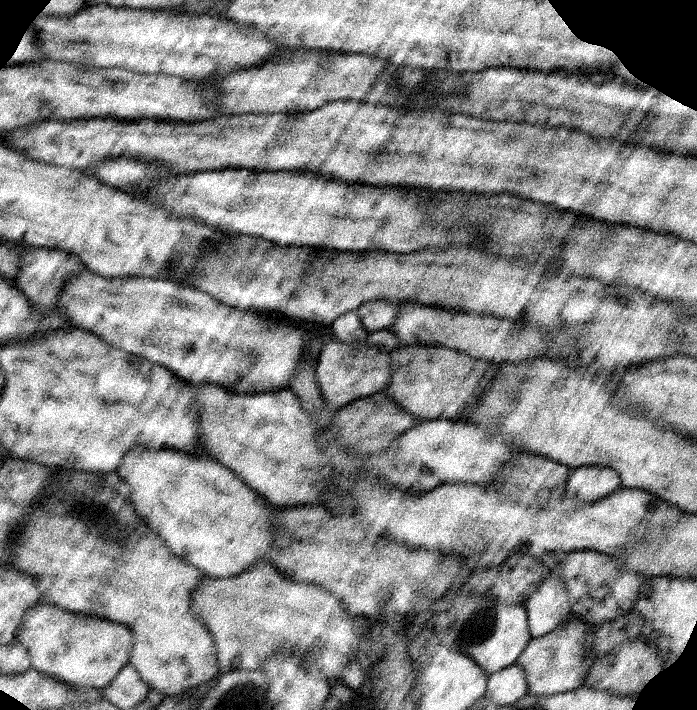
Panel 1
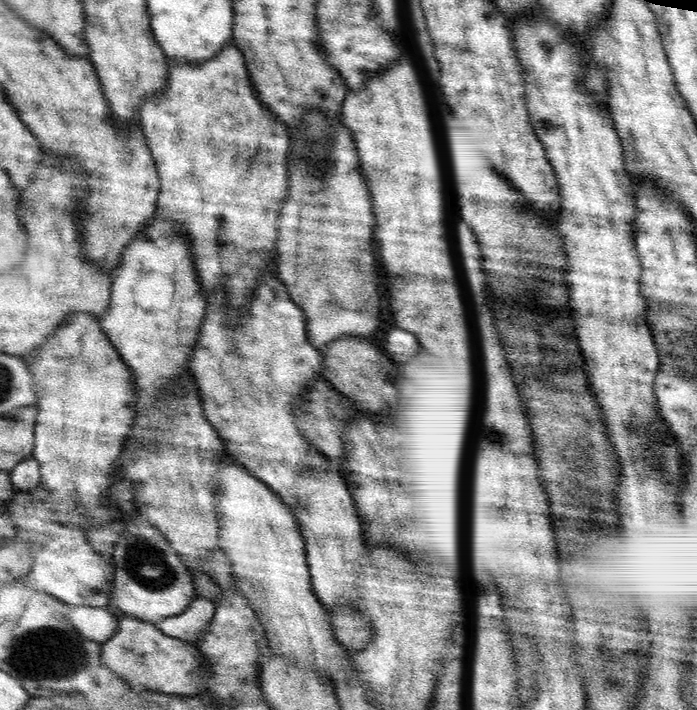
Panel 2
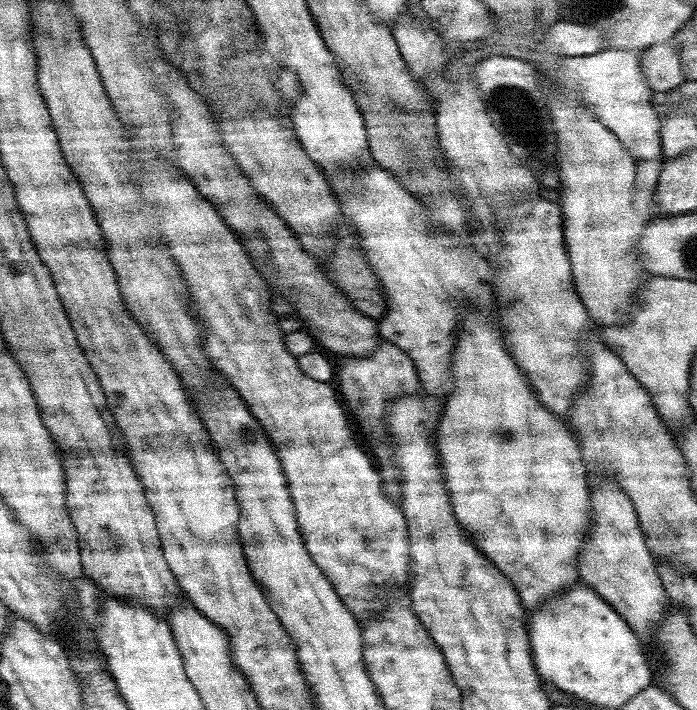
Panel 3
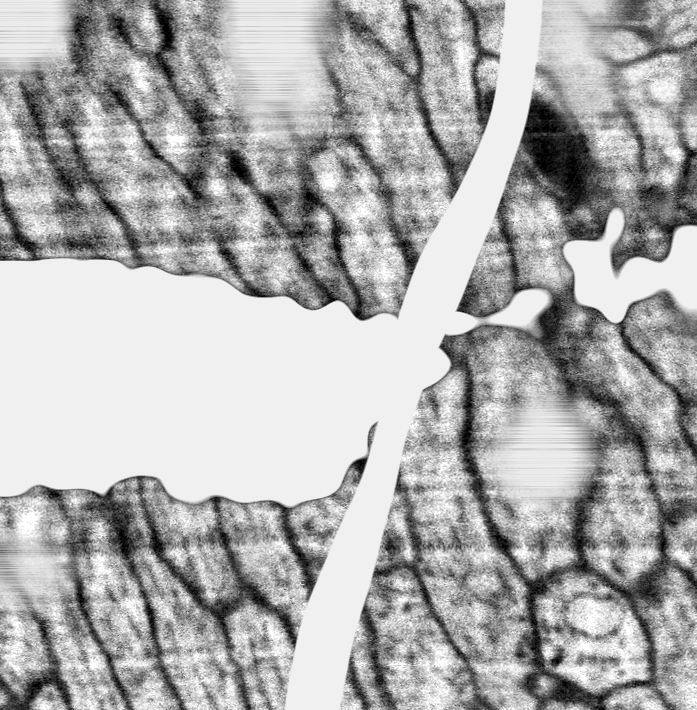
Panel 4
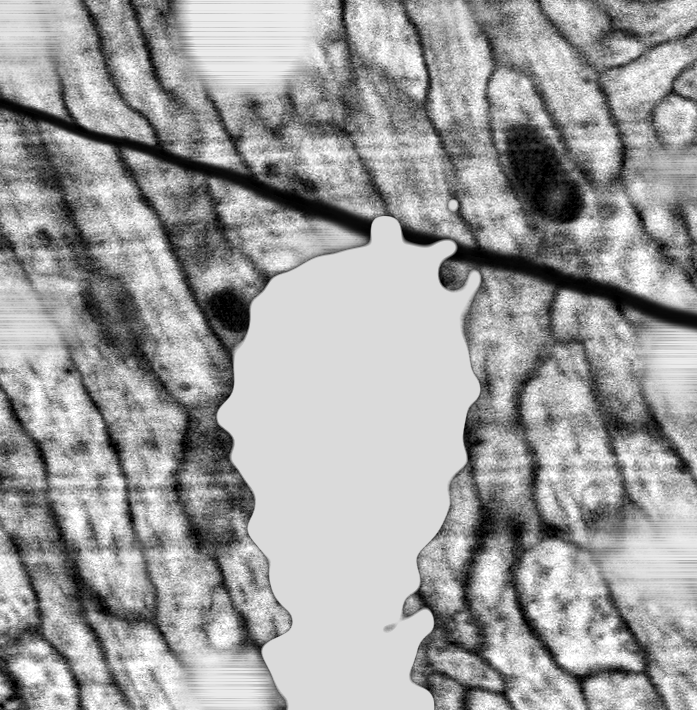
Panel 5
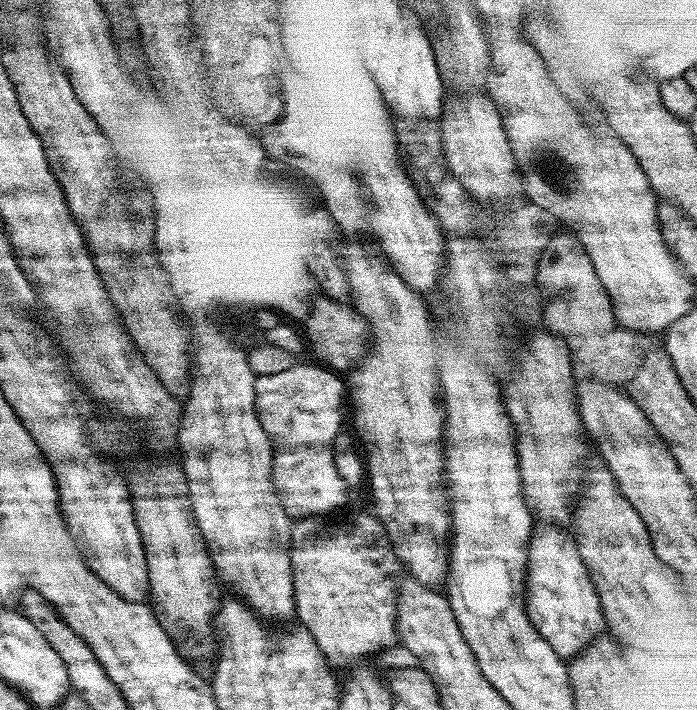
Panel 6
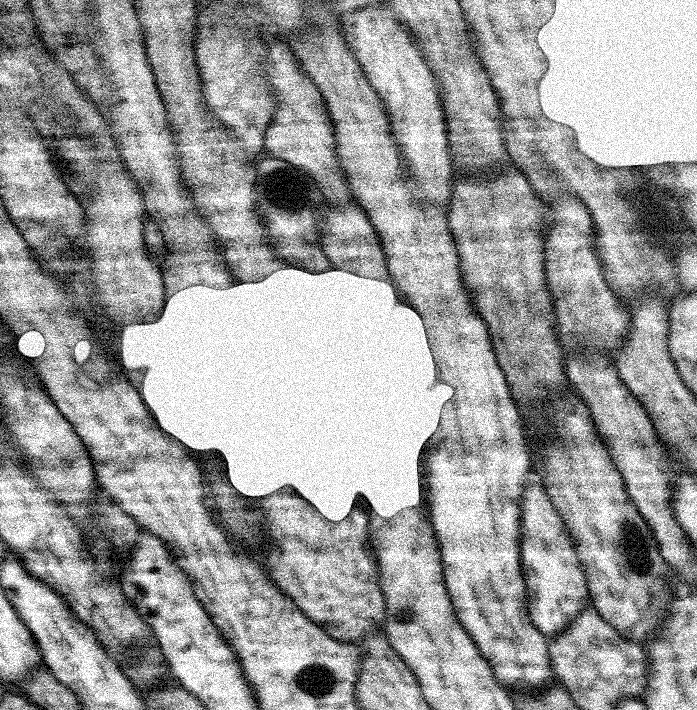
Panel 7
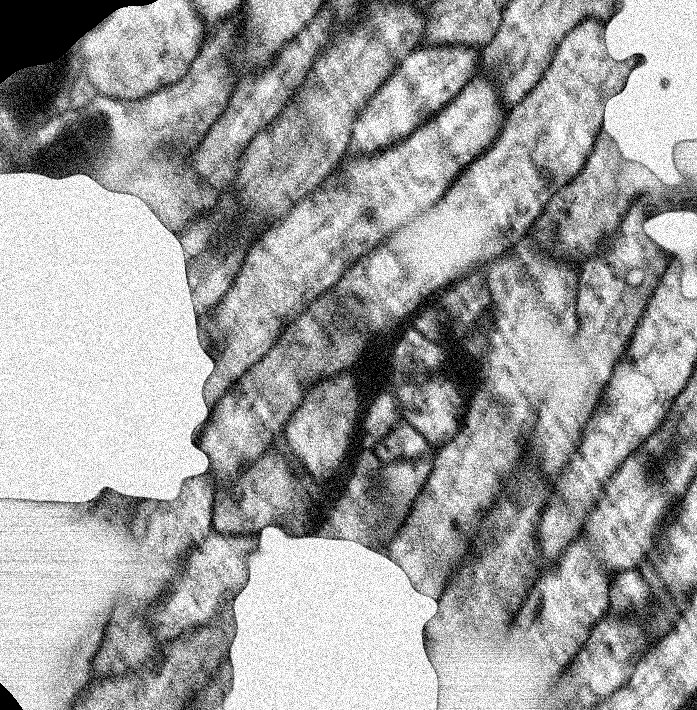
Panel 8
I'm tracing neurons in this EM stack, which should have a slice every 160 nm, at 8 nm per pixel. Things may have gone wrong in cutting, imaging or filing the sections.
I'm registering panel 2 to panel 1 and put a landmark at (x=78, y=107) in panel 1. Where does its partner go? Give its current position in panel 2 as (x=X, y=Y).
(x=450, y=14)

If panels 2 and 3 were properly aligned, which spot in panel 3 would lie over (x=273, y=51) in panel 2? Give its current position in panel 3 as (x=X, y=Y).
(x=498, y=633)

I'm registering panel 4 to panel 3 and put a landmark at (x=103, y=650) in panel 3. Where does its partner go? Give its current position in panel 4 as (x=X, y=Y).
(x=97, y=649)

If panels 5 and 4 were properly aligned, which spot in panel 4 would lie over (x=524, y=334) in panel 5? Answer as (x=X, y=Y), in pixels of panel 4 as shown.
(x=539, y=359)

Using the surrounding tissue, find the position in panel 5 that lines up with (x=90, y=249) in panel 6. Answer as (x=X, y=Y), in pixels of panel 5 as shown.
(x=93, y=239)

